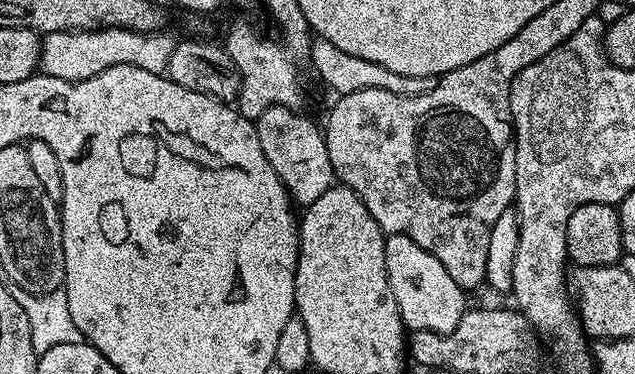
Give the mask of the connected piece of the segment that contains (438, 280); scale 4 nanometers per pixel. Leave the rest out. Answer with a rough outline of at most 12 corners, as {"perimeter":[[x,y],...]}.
{"perimeter":[[390,233],[385,262],[406,330],[450,333],[467,308],[431,251]]}

